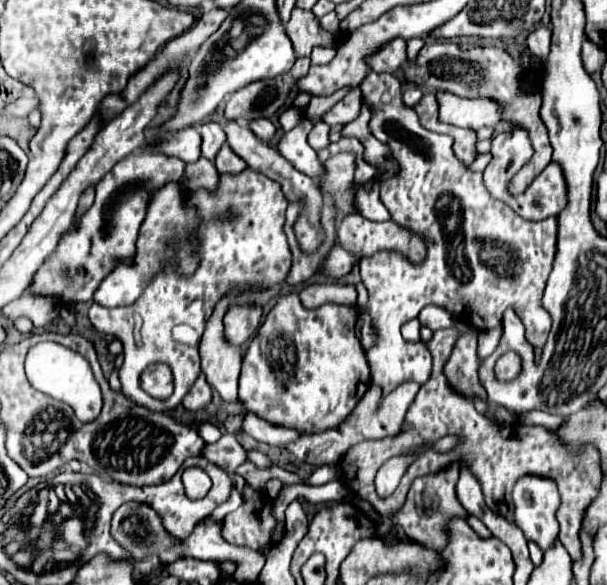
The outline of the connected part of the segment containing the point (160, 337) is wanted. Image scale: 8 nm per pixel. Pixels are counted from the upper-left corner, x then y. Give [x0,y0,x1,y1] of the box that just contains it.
[89,169,291,411]

